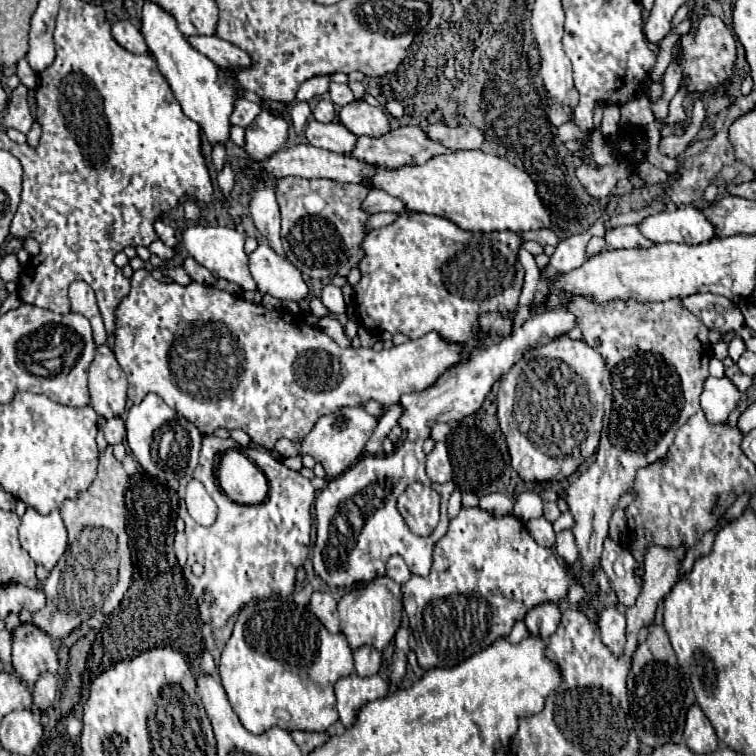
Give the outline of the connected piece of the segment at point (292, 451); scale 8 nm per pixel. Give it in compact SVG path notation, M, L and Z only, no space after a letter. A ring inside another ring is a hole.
M279 439L277 445L275 445L275 451L277 451L281 457L295 457L295 455L299 453L299 451L295 449L293 441L289 441L289 439Z

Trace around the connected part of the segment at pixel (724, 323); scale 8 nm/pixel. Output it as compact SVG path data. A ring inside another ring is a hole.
M695 293L683 299L685 309L689 311L699 311L701 321L709 329L717 329L721 333L729 331L741 331L745 327L745 317L731 299L721 297L721 295L711 295L711 293Z

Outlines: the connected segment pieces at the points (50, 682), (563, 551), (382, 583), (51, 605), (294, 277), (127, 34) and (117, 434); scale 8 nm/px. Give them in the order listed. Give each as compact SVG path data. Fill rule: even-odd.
M45 671L41 673L39 681L33 687L33 711L35 713L43 713L45 709L49 709L53 705L55 699L55 687L57 687L57 679L53 673Z
M561 531L557 535L555 549L567 563L573 563L579 557L579 551L577 551L577 545L575 545L575 537L573 537L571 531Z
M387 575L373 579L371 585L363 587L363 589L349 591L339 601L341 633L345 635L345 639L353 651L363 645L373 647L377 651L383 651L395 639L395 633L399 631L399 625L401 625L401 615L403 615L401 589Z
M107 447L99 457L99 473L89 491L75 501L63 503L61 515L69 531L69 547L45 581L45 609L33 615L33 625L47 633L55 647L95 613L109 615L121 603L133 581L127 509L123 503L127 481L129 475L113 457L113 449Z
M261 243L249 255L249 267L259 291L281 301L297 303L309 297L309 289L301 277L301 271L293 267L283 255L277 255L269 245Z
M117 21L113 27L111 27L111 33L113 33L113 39L127 51L131 53L147 53L147 45L145 45L145 39L141 35L141 31L131 25L129 21Z
M109 419L105 425L103 425L103 433L105 433L105 439L111 447L119 445L125 441L125 423L123 419Z

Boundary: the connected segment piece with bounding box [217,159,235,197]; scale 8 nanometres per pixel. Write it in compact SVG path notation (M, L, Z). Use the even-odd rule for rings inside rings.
M229 159L225 161L225 165L223 165L223 169L219 171L219 177L217 177L217 179L219 179L219 187L221 187L221 191L223 191L223 197L227 197L229 191L233 189L233 179L235 179Z

